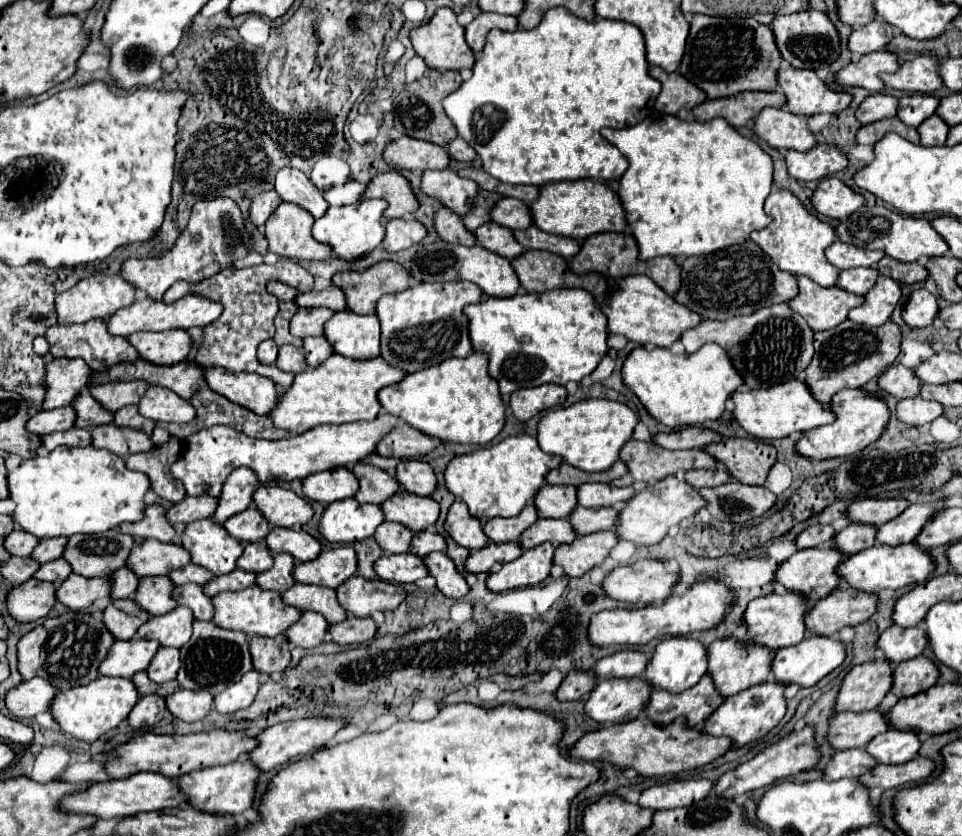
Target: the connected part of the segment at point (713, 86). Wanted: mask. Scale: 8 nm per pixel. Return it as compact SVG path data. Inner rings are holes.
M695 14L691 20L685 56L679 64L679 74L699 86L707 98L723 98L745 90L773 92L781 62L783 60L769 26L763 26L753 18L719 18Z

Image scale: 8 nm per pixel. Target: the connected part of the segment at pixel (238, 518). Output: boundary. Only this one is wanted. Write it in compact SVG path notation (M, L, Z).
M249 506L247 510L231 516L227 522L223 522L223 528L227 528L229 536L247 544L247 542L263 540L269 532L269 522L255 506Z

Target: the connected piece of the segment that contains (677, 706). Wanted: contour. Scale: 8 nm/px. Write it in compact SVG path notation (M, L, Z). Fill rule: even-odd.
M705 674L699 684L687 688L683 694L667 694L665 690L653 690L645 714L659 726L667 726L675 718L685 716L689 720L689 726L695 728L703 720L707 720L721 702L723 696L715 692L711 674Z

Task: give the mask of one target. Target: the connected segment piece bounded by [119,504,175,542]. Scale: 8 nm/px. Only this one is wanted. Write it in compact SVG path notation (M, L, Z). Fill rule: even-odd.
M159 504L147 506L145 508L145 516L139 522L131 522L131 524L121 524L119 526L123 534L131 534L131 536L139 536L139 538L155 538L159 542L171 542L175 530L173 526L167 522L165 518L165 510Z

